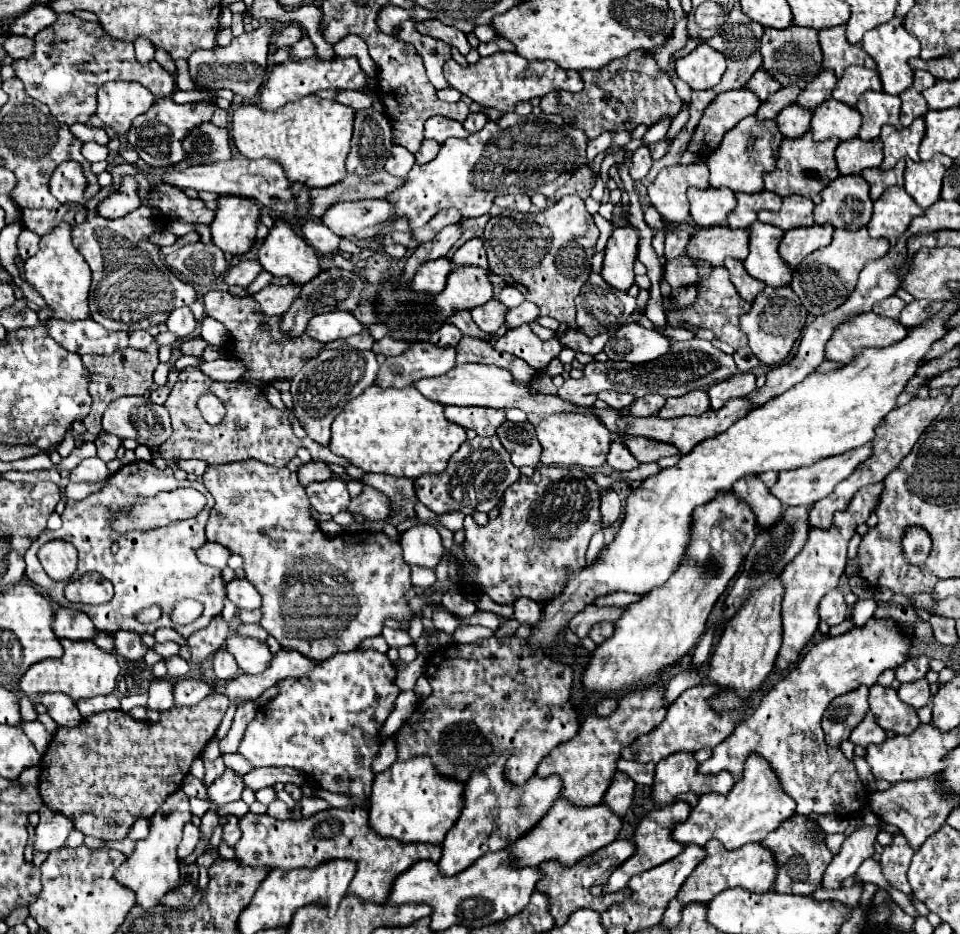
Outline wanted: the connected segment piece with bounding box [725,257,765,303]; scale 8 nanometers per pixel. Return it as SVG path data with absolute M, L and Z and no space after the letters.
M729 257L729 259L725 261L725 269L729 271L731 283L735 285L735 289L739 291L739 295L741 295L745 301L749 301L749 303L751 303L751 301L755 299L755 295L765 287L765 283L753 279L753 277L745 271L745 267L743 267L741 261L735 261L735 259Z

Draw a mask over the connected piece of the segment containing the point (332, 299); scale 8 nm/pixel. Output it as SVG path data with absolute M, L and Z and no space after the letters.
M337 267L323 271L319 277L315 277L307 285L303 285L303 289L301 289L299 297L295 299L295 303L291 305L291 309L287 309L287 313L281 315L281 333L285 337L301 337L305 333L307 321L311 317L329 313L329 311L353 311L359 305L361 289L363 289L363 281L351 271L343 271Z

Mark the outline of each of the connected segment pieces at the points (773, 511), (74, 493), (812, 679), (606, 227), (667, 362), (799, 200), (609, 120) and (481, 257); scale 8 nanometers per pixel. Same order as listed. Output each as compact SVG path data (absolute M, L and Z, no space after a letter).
M743 477L743 481L733 485L739 499L751 505L757 515L759 529L767 529L781 519L781 501L769 491L769 487L759 477Z
M67 483L65 495L69 499L85 499L87 495L101 489L101 483Z
M871 617L865 627L853 627L839 637L825 637L763 697L753 715L737 725L731 737L713 749L711 759L701 763L699 771L703 775L729 771L733 777L741 777L745 759L755 751L773 765L785 793L795 799L797 813L851 815L861 811L867 803L865 787L855 765L841 753L841 749L825 743L821 719L835 697L861 685L871 687L883 671L903 665L909 659L911 647L911 635L903 633L901 625L893 619Z
M596 213L593 215L593 219L595 221L595 224L597 225L597 228L600 231L600 237L599 237L599 245L598 242L594 248L594 253L598 253L605 249L605 246L607 244L607 241L613 232L613 229L615 227L606 219L604 219L599 213Z
M693 337L691 341L675 341L667 357L659 357L659 361L649 361L647 365L631 365L627 361L591 361L583 369L581 379L567 379L559 387L559 397L581 407L591 407L597 399L599 391L621 391L631 393L635 399L641 399L649 393L659 393L663 397L681 397L689 391L703 389L707 391L711 385L725 381L737 373L737 365L733 357L725 355L721 349L713 347L711 341Z
M789 195L783 199L783 207L779 211L759 211L759 221L775 225L783 231L789 231L797 225L811 227L813 225L813 201L801 195Z
M633 51L623 59L615 59L611 63L607 63L603 69L599 71L581 71L585 89L577 95L573 93L549 93L547 97L541 99L539 107L543 113L551 113L551 115L561 115L563 121L567 121L569 125L575 125L577 129L583 129L583 133L587 133L587 139L595 139L605 131L631 131L637 125L655 125L661 119L675 119L677 113L683 109L683 101L677 95L669 75L657 65L657 61L653 59L651 53L645 51Z
M471 239L465 245L461 245L455 255L453 255L453 263L455 265L475 265L475 267L483 267L489 269L487 265L487 255L483 249L483 243L479 239Z

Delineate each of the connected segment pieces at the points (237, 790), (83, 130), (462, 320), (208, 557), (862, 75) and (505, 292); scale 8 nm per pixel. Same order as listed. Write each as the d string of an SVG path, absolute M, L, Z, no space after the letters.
M227 769L221 777L217 777L207 787L209 801L215 805L225 805L225 803L241 799L241 791L243 791L243 779L235 775L231 769Z
M75 123L75 125L71 125L69 129L71 129L71 133L73 133L81 143L95 141L95 143L107 145L107 141L109 141L105 129L99 129L99 127L87 127L87 125L83 125L83 123Z
M463 311L463 313L457 313L453 315L451 319L451 325L455 325L463 335L469 335L469 337L479 337L479 339L485 339L485 341L493 341L489 333L483 333L473 321L471 321L471 315L469 311Z
M205 543L201 545L197 557L199 561L203 561L203 565L211 565L215 569L223 569L227 565L227 559L229 559L229 549L219 545L219 543Z
M847 67L843 77L837 81L833 89L833 97L841 103L855 105L863 91L881 91L881 79L875 69L867 67Z
M511 285L503 287L503 289L501 289L501 293L499 293L497 297L499 297L507 307L511 307L511 309L513 309L513 307L517 307L517 305L521 305L521 301L525 299L525 297L523 297L523 293L521 293L519 289L511 287Z

